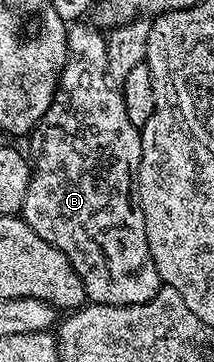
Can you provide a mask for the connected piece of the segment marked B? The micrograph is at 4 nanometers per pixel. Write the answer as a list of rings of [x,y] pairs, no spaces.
[[[79,20],[67,27],[67,63],[59,77],[53,104],[31,131],[31,183],[21,217],[49,244],[62,252],[77,272],[88,299],[96,306],[145,304],[160,288],[159,273],[149,252],[145,220],[137,205],[141,164],[141,130],[129,120],[123,95],[107,76],[107,39],[94,25]]]

